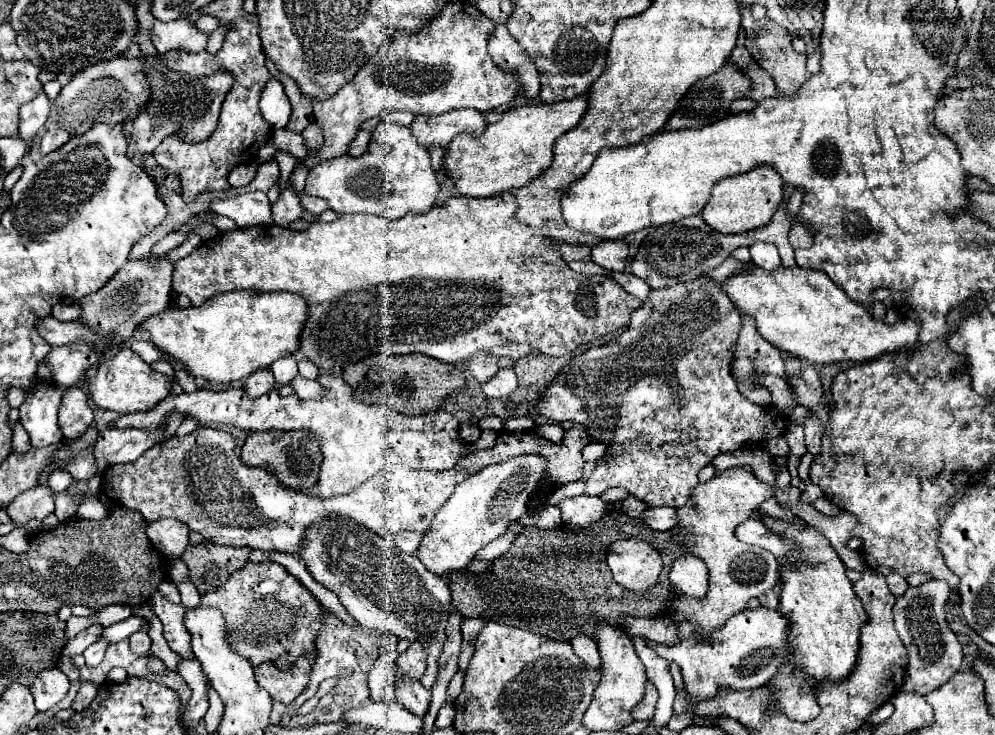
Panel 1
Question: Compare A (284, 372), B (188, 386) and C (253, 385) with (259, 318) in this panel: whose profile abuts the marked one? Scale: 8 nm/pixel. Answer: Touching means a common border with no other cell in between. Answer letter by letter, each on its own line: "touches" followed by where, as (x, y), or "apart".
A: touches (281, 357)
B: touches (187, 374)
C: touches (257, 370)

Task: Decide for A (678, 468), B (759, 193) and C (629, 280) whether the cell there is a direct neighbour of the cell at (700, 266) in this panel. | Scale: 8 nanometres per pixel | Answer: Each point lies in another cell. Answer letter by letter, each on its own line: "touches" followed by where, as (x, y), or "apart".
A: touches (679, 282)
B: touches (748, 231)
C: touches (639, 277)

